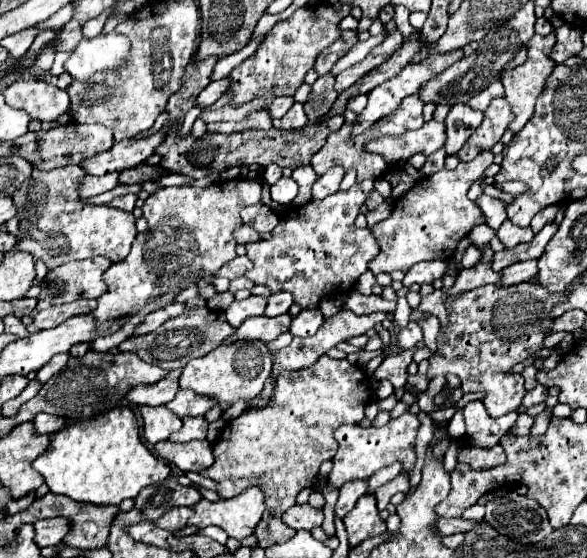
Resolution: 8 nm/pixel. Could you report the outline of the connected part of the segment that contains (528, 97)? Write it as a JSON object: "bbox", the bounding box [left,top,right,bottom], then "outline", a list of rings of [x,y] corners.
{"bbox":[502,33,556,133],"outline":[[[550,33],[550,35],[546,35],[546,37],[534,35],[532,41],[528,43],[528,57],[526,57],[526,61],[524,61],[522,65],[518,65],[516,69],[512,69],[510,73],[504,73],[504,77],[502,77],[502,83],[504,83],[504,89],[506,89],[504,99],[510,103],[510,109],[512,109],[512,113],[516,115],[516,119],[508,125],[508,129],[512,129],[514,133],[518,133],[518,131],[528,123],[528,119],[532,117],[532,113],[534,113],[534,103],[536,103],[538,95],[542,93],[542,87],[544,87],[548,75],[552,73],[552,69],[554,69],[554,65],[556,65],[556,63],[548,57],[548,51],[554,47],[554,41],[556,41],[554,33]]]}

